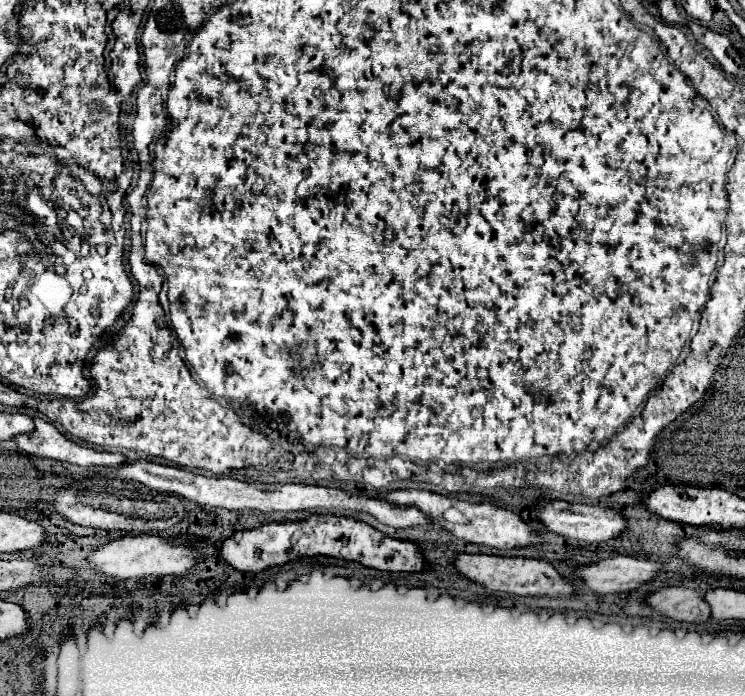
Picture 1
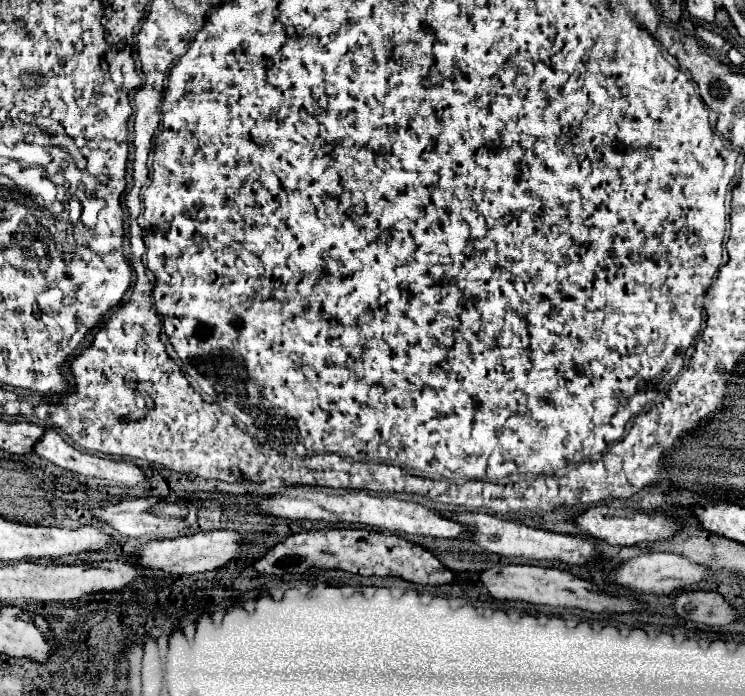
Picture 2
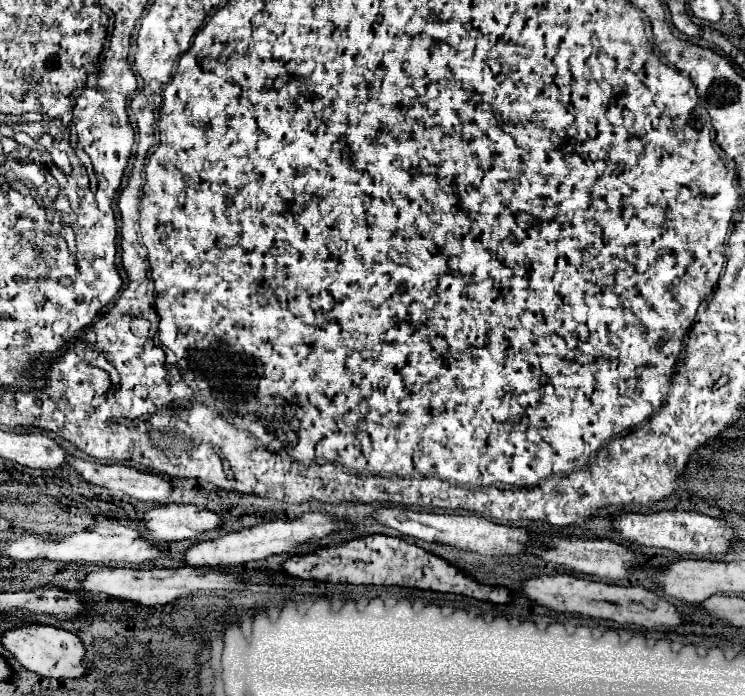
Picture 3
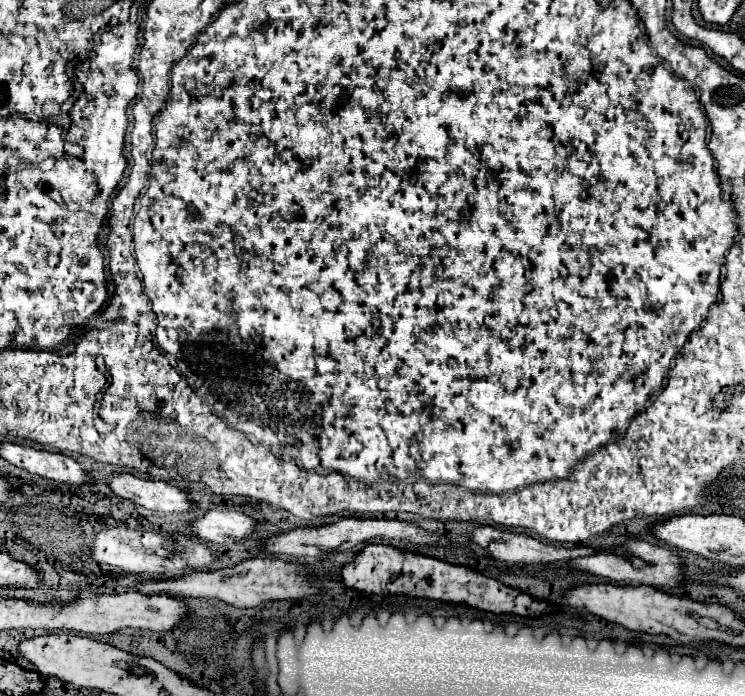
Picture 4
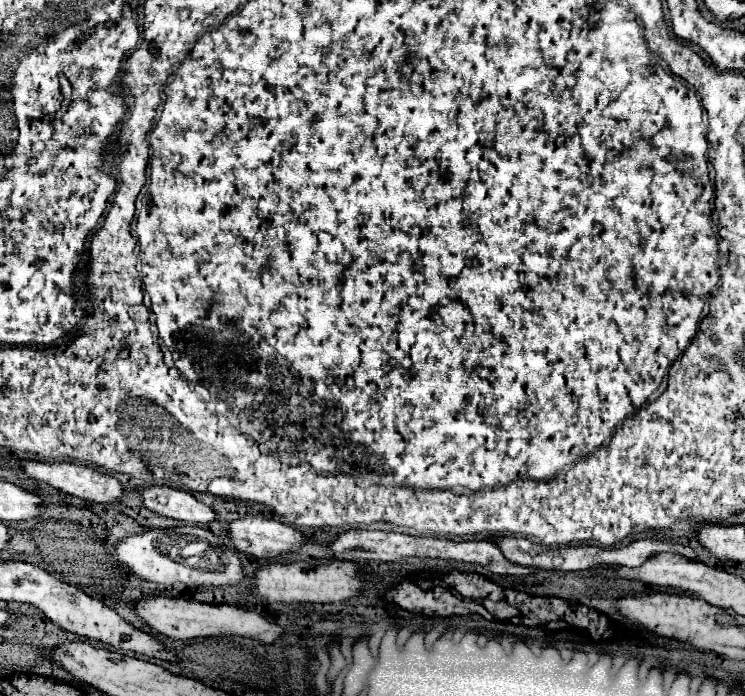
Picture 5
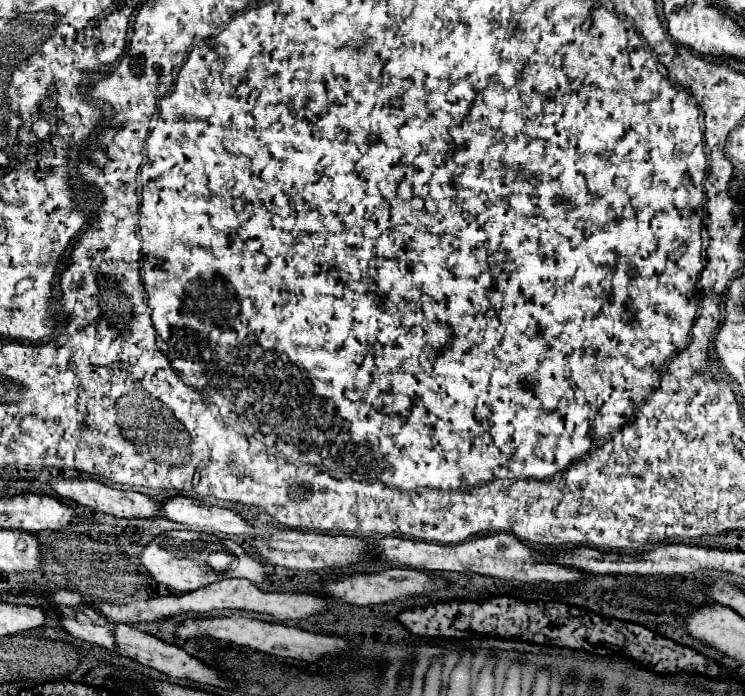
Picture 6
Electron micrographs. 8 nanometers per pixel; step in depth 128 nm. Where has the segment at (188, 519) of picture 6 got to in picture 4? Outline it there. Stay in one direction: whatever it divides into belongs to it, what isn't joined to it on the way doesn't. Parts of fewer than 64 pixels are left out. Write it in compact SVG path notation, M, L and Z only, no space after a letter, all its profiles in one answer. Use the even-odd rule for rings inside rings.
M128 472L112 474L110 490L120 498L128 498L148 510L184 512L190 508L186 494L162 480L144 480Z

